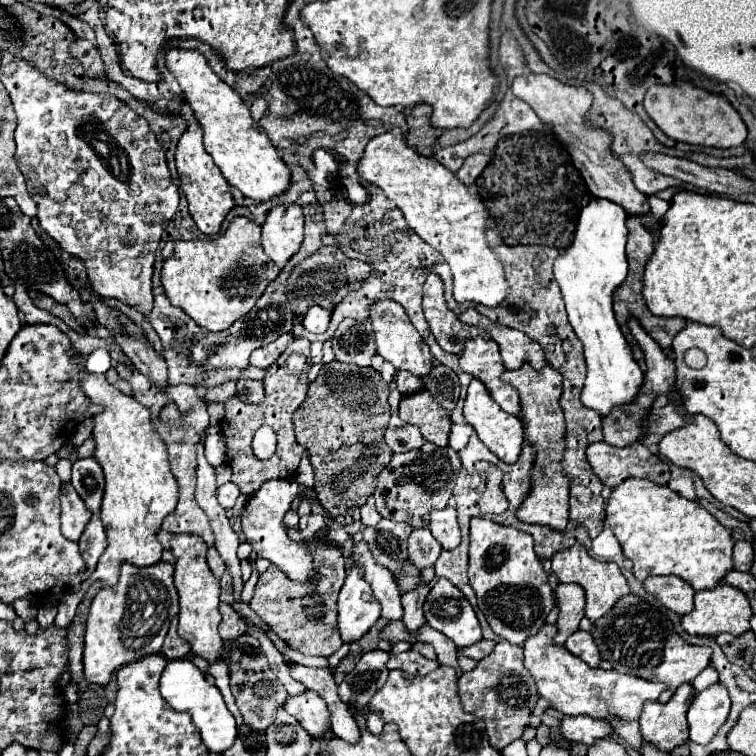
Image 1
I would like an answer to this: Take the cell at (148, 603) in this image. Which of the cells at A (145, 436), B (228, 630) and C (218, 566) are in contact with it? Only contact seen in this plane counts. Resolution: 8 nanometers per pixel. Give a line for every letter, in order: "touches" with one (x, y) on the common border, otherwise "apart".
A: touches (132, 565)
B: apart
C: apart

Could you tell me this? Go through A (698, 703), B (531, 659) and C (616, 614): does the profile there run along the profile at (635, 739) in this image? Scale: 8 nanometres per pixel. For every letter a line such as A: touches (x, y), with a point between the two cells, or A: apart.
A: apart
B: touches (622, 718)
C: apart

